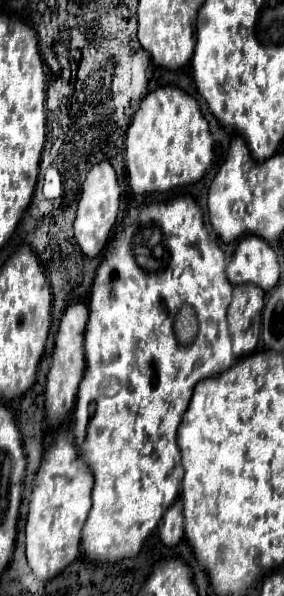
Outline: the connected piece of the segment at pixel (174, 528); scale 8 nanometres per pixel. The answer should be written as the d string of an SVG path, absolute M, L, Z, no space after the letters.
M180 498L162 516L162 520L158 524L158 532L160 532L160 538L166 546L174 546L180 542L180 538L184 534L184 516L182 516Z

